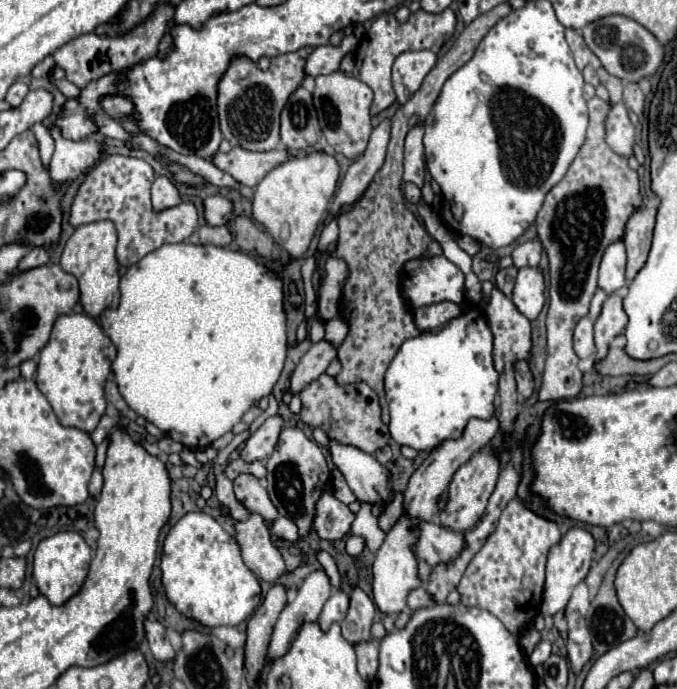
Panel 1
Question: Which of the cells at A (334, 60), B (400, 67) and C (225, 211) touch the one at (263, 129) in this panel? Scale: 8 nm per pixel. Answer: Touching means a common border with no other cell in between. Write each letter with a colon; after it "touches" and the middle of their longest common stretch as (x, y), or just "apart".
A: touches (305, 64)
B: apart
C: apart

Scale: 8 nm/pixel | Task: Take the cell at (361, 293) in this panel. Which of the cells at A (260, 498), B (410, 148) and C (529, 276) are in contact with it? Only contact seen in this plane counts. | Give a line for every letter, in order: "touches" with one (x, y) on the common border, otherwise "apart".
A: apart
B: touches (403, 149)
C: apart

